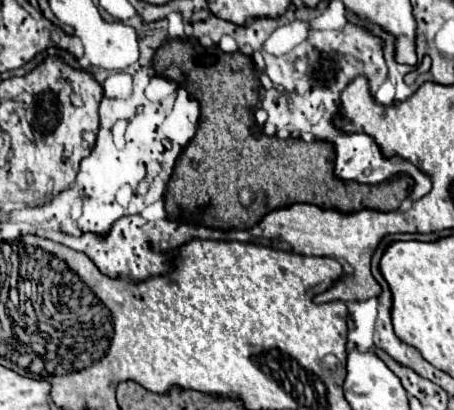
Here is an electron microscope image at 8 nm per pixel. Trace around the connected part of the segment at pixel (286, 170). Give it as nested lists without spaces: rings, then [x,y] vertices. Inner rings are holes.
[[[168,41],[154,55],[154,71],[160,77],[172,79],[176,83],[186,83],[186,91],[192,99],[200,103],[200,121],[196,135],[192,137],[190,145],[182,151],[180,159],[176,161],[174,173],[166,187],[166,213],[176,215],[178,219],[190,219],[202,225],[208,225],[208,219],[224,219],[230,223],[230,229],[248,229],[262,221],[268,211],[276,211],[282,207],[290,207],[296,203],[314,203],[320,209],[336,209],[340,213],[354,213],[362,209],[376,209],[376,211],[394,211],[398,205],[408,197],[408,189],[412,179],[406,175],[392,177],[384,185],[360,185],[360,183],[344,183],[334,179],[332,175],[332,145],[324,141],[304,143],[302,139],[276,139],[256,133],[256,121],[252,105],[258,105],[258,87],[260,81],[252,71],[254,63],[240,53],[222,53],[218,47],[204,49],[202,45],[194,45],[192,41]],[[238,67],[246,67],[242,71],[242,83],[238,85]],[[250,189],[254,191],[254,201],[244,207],[240,203],[240,191]],[[208,195],[216,203],[216,207],[208,207]]]

